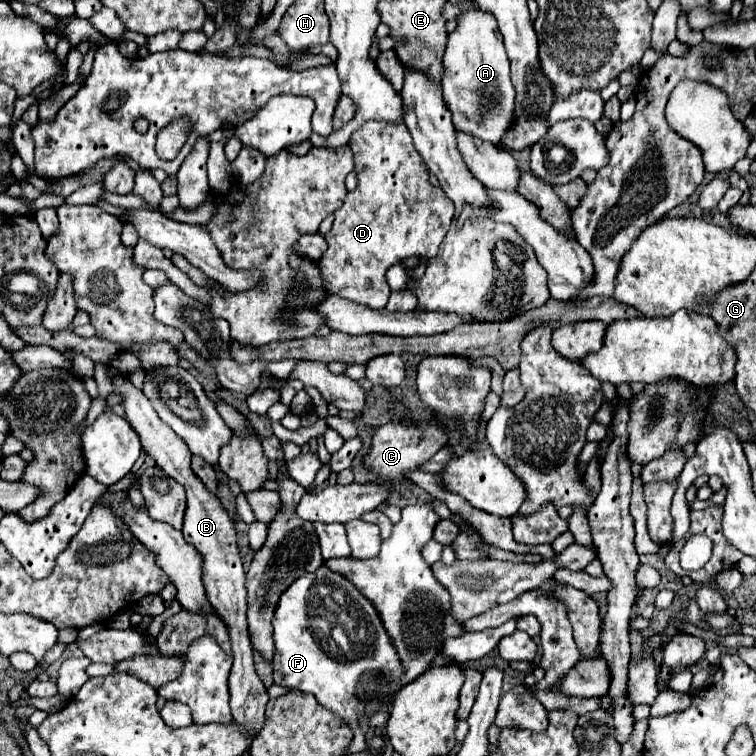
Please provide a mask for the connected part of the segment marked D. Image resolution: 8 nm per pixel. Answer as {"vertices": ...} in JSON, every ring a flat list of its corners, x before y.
{"vertices":[[367,122,363,130,357,130,351,136,349,148,355,156,355,174,359,184,353,192,347,194,343,206,335,212,335,222,325,234,329,248,319,260,319,266,329,294,337,294,369,308,385,308,391,294,391,288,385,280,387,268,409,256,427,260,433,258,451,226,455,206,441,188,431,186,429,170,423,158,419,158,419,152,413,148,411,134,405,126,383,126,383,122]]}

